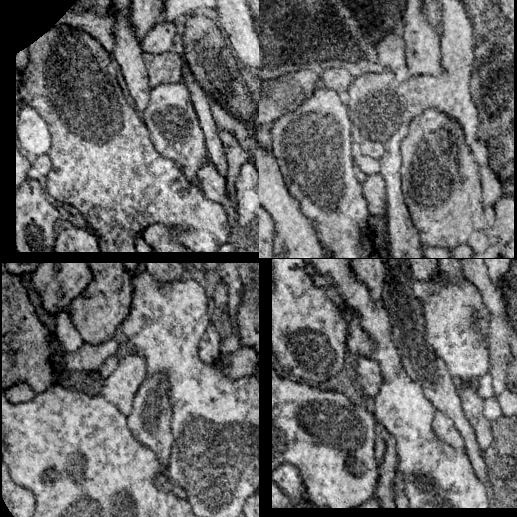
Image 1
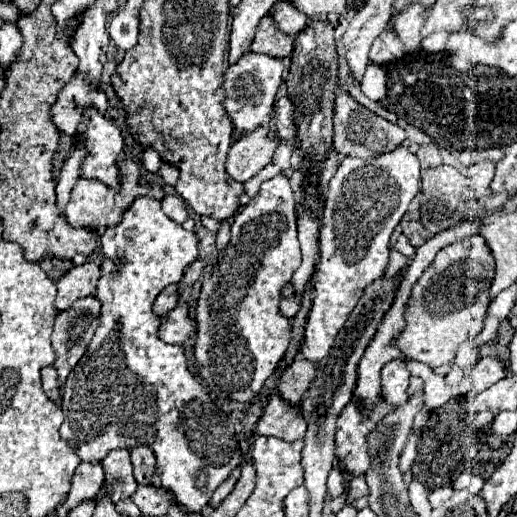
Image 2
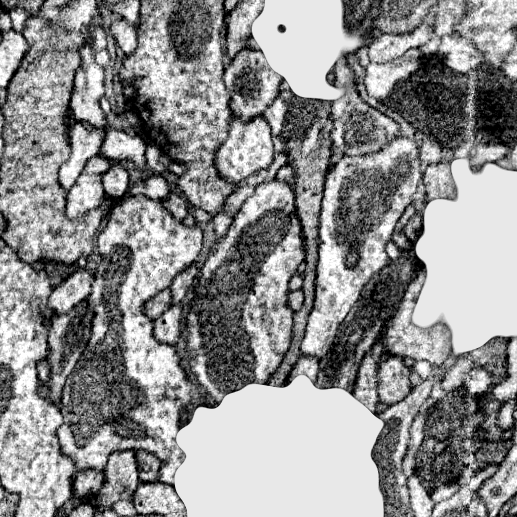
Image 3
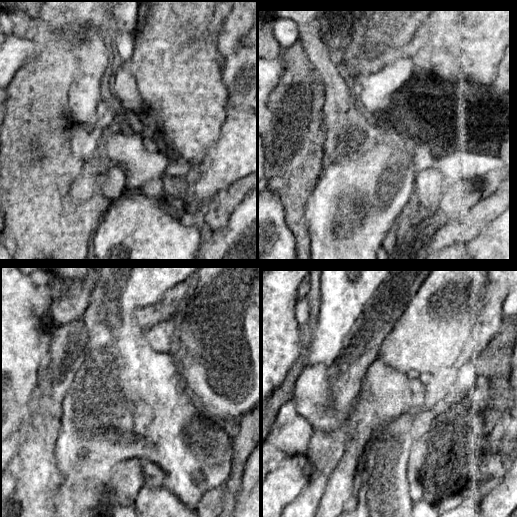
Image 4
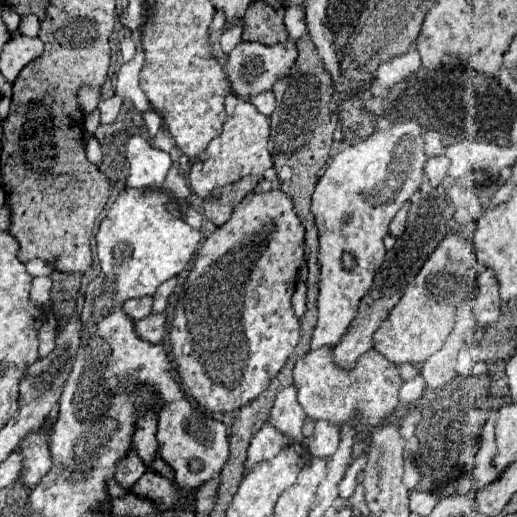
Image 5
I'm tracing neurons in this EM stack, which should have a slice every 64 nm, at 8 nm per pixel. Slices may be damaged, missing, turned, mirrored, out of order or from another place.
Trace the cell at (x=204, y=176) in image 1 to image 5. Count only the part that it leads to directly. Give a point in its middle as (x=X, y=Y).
(x=241, y=150)

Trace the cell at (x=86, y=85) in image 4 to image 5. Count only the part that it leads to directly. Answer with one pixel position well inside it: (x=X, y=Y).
(x=90, y=98)

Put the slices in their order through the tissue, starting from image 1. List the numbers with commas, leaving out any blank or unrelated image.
1, 2, 3, 4, 5

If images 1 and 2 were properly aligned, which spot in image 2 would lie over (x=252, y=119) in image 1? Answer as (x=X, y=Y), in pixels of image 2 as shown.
(x=316, y=137)

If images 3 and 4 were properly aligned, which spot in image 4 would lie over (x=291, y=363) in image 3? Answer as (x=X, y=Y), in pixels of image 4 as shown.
(x=295, y=375)

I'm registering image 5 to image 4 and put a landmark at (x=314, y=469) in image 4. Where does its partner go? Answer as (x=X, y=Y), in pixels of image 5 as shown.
(x=310, y=457)

